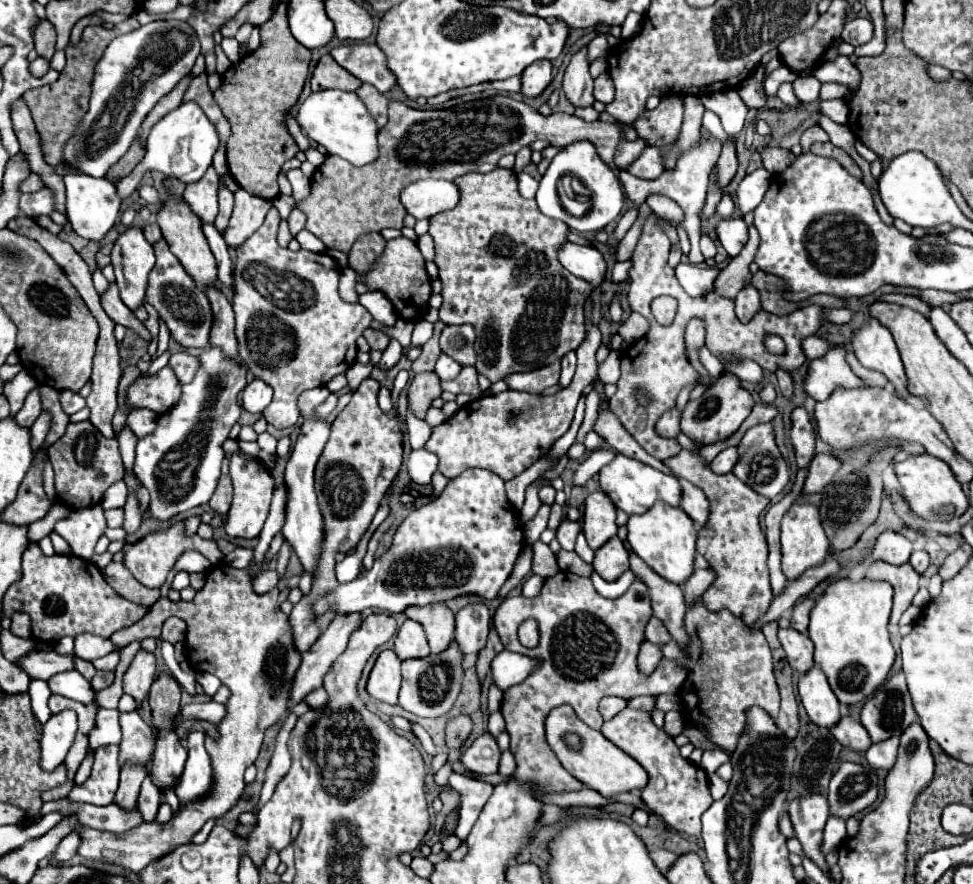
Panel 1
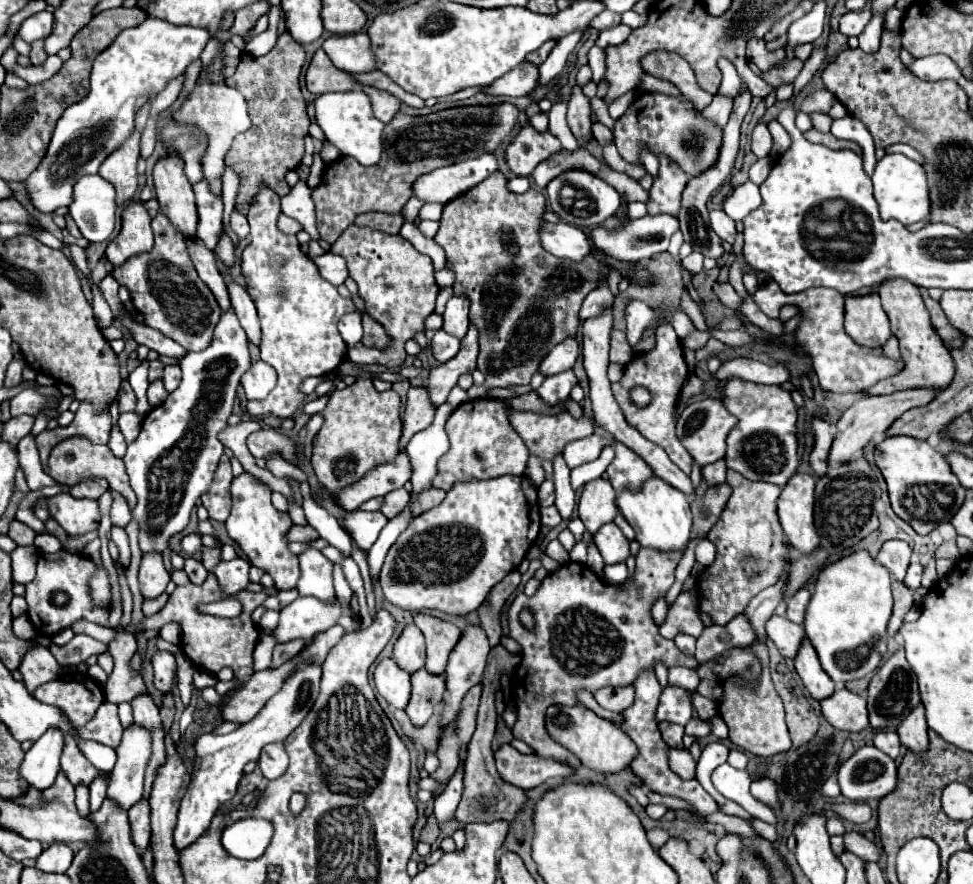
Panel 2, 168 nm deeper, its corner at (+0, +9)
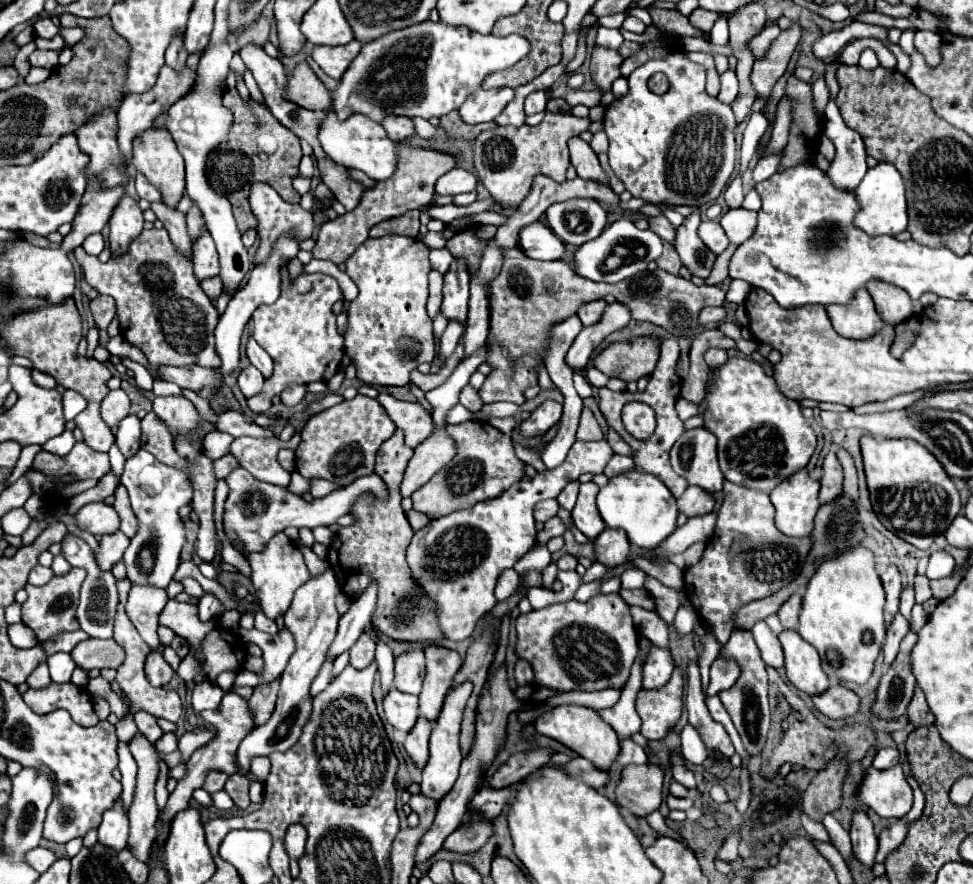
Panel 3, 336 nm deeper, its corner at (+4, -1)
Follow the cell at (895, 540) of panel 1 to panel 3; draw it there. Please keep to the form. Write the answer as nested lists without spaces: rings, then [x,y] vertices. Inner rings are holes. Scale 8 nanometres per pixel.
[[[889,565],[885,573],[881,573],[881,581],[887,593],[887,603],[885,603],[885,623],[889,625],[895,613],[899,611],[899,593],[901,593],[901,573],[895,565]]]

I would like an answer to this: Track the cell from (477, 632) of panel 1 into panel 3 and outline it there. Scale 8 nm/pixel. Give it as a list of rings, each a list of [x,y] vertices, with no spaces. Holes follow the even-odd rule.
[[[461,683],[461,687],[449,687],[449,691],[445,695],[445,703],[441,707],[441,715],[433,723],[433,731],[431,731],[431,739],[429,739],[429,763],[423,769],[423,781],[421,781],[421,793],[427,797],[443,799],[459,775],[459,765],[463,759],[461,749],[459,749],[461,719],[463,719],[463,711],[467,707],[471,689],[473,689],[471,683]]]

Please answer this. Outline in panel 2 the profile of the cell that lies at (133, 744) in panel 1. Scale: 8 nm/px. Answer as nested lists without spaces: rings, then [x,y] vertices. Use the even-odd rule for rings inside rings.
[[[131,725],[117,747],[117,763],[107,785],[107,799],[129,811],[143,795],[145,761],[149,761],[149,733]]]

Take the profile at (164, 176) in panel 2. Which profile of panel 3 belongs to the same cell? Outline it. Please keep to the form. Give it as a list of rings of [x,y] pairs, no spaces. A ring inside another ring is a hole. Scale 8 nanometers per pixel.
[[[149,127],[141,137],[137,137],[133,143],[133,161],[131,163],[137,171],[141,171],[149,179],[149,183],[153,187],[157,187],[161,191],[161,201],[167,207],[175,209],[185,193],[185,167],[183,167],[181,153],[177,151],[169,131]]]

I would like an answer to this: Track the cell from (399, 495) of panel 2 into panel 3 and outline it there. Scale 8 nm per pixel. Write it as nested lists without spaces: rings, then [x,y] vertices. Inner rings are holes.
[[[395,429],[393,437],[389,437],[379,451],[391,451],[391,471],[383,463],[379,463],[379,475],[385,479],[385,483],[391,489],[391,497],[381,503],[379,507],[369,507],[369,511],[353,511],[357,515],[357,523],[351,527],[341,527],[335,535],[335,541],[329,549],[329,565],[335,569],[335,575],[343,587],[343,591],[355,599],[363,593],[363,589],[375,579],[379,583],[379,601],[377,611],[373,613],[373,627],[393,639],[403,641],[427,641],[435,643],[443,633],[439,631],[435,613],[433,613],[433,601],[413,583],[409,575],[409,567],[405,563],[405,549],[413,537],[413,529],[405,517],[405,511],[401,507],[401,495],[399,495],[399,483],[403,479],[403,471],[413,457],[411,447],[405,447],[405,435],[401,435],[401,429]]]

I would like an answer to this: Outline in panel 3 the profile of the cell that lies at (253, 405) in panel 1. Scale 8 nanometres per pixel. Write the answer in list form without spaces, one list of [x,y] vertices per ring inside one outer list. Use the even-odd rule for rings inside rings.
[[[247,365],[245,369],[241,369],[239,373],[239,379],[237,379],[237,385],[241,389],[241,393],[249,399],[257,393],[261,393],[261,387],[265,383],[265,377],[261,375],[261,371],[257,371],[253,365]]]

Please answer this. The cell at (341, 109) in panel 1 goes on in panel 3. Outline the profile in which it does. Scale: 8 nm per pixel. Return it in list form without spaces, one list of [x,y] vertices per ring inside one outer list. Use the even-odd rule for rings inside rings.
[[[333,109],[325,111],[323,121],[319,125],[319,143],[323,151],[343,167],[355,167],[363,171],[367,177],[375,181],[389,179],[395,171],[397,165],[397,155],[395,155],[395,143],[387,137],[385,129],[379,123],[373,123],[373,119],[365,115],[349,115],[349,119],[339,121],[337,115],[333,115]]]

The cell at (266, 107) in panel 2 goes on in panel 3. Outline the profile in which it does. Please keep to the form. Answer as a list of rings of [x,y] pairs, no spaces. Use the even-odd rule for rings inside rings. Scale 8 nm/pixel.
[[[227,89],[223,93],[223,105],[227,105],[235,113],[235,125],[225,143],[221,143],[211,155],[209,155],[209,167],[207,177],[217,193],[225,193],[233,205],[233,215],[237,221],[239,231],[247,231],[255,227],[255,217],[249,209],[249,187],[255,181],[269,183],[281,199],[287,203],[299,203],[299,193],[291,187],[291,179],[297,175],[297,167],[301,161],[301,145],[299,139],[293,135],[293,131],[285,129],[267,105],[255,101],[249,97],[249,101],[241,99],[237,89]]]

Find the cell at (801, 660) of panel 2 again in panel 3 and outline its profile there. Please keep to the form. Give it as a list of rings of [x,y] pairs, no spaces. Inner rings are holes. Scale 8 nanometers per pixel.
[[[781,631],[779,639],[785,653],[787,679],[811,697],[825,693],[831,687],[831,681],[821,669],[819,653],[803,641],[797,631]]]

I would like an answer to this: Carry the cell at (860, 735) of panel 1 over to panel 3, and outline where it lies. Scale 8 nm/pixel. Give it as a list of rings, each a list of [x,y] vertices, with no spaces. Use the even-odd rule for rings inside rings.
[[[833,685],[823,695],[813,697],[813,705],[829,719],[847,719],[859,713],[859,697],[843,685]]]

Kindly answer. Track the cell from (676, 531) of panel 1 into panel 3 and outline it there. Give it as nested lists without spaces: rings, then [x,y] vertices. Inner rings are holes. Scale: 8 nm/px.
[[[629,471],[611,479],[597,495],[597,507],[607,527],[623,529],[631,545],[641,549],[657,549],[677,529],[677,503],[671,491],[651,473]]]

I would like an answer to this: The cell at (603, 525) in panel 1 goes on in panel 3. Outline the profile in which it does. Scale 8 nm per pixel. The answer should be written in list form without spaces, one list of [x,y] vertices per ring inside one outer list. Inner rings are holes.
[[[591,481],[591,483],[583,483],[581,489],[579,489],[579,497],[577,497],[577,503],[575,503],[575,509],[571,511],[571,517],[573,517],[573,523],[575,527],[587,535],[591,541],[605,529],[605,523],[597,511],[597,491],[599,487]]]

